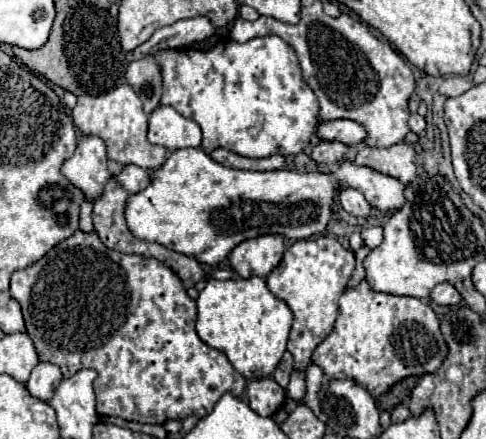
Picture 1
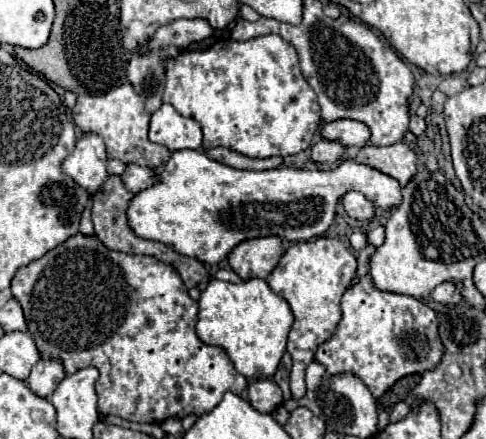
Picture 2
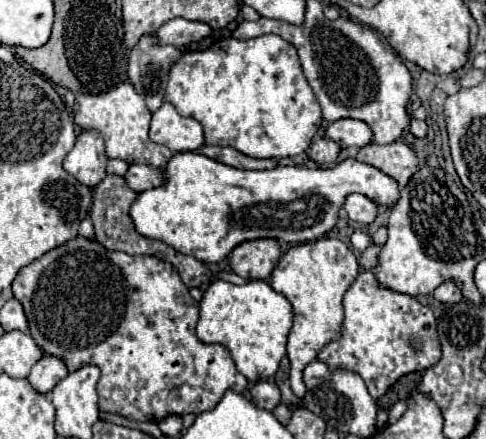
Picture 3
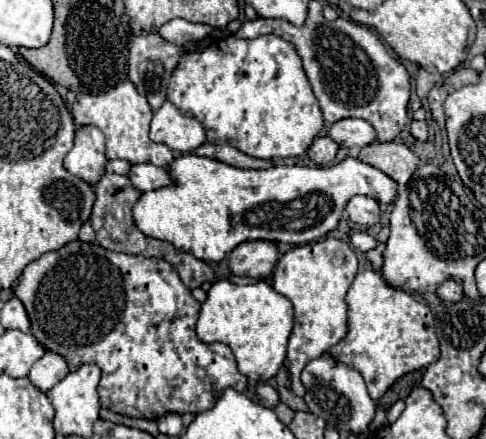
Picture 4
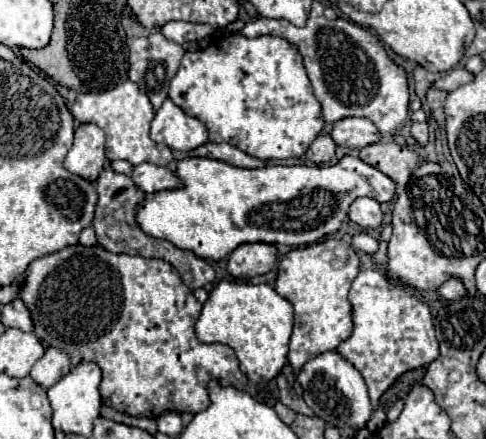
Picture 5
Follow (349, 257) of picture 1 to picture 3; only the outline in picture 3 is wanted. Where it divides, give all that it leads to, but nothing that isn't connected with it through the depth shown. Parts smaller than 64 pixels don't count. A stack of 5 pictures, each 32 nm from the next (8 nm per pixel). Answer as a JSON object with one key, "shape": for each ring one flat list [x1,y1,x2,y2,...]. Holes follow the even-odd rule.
{"shape":[[320,238,316,242,292,246,280,258,278,266,274,268,274,272,270,276,270,286,278,294,286,296,294,308,294,326,288,336,288,360,290,360,290,388,298,398,302,398,306,392,306,386,302,382,302,370,306,368,306,364,310,364,326,344,336,342,342,334,342,322,344,322,342,298,356,276,358,276,358,260,356,260,354,252,342,240,336,240,336,238]]}

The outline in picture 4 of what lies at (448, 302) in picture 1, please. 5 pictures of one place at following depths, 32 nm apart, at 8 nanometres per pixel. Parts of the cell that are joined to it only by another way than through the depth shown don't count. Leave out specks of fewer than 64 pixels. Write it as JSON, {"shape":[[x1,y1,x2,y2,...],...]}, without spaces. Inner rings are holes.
{"shape":[[446,280,446,282,436,290,436,294,438,294,442,300,456,302,456,300,462,300,462,298,464,298,464,288,462,288,462,284,458,284,456,280]]}

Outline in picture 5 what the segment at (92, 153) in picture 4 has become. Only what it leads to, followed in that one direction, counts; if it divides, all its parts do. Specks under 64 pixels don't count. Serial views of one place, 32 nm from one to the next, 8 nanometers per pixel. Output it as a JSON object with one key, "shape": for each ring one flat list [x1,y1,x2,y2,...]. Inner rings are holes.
{"shape":[[78,124,74,130,74,146,64,158,64,166,78,176,96,180,104,168,104,132,96,124]]}

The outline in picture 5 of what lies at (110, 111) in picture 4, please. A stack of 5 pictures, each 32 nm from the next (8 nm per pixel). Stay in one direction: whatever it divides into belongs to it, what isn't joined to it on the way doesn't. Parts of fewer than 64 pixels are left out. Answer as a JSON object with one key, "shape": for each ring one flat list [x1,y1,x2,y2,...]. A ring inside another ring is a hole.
{"shape":[[126,80,116,88,100,94,90,94,90,92,78,94,76,102,70,106,70,112,76,122,94,122,104,130,104,134,108,136,106,158,112,162,128,160,134,166,142,162,166,166,172,160,172,150,166,144,156,144,154,140,150,140,148,132,150,132,150,122,154,118,154,108,148,96,144,96,144,92,140,92,140,88,132,84,132,80]]}

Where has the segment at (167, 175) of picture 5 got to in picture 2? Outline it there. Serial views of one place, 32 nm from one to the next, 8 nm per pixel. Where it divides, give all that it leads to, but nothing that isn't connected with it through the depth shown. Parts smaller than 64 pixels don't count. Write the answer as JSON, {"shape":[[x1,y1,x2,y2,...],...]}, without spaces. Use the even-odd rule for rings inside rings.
{"shape":[[128,164,126,166,126,172,120,176,124,180,124,186,128,190,132,190,134,194,154,186,158,180,156,180,156,170,148,168,148,166,138,166,138,164]]}

